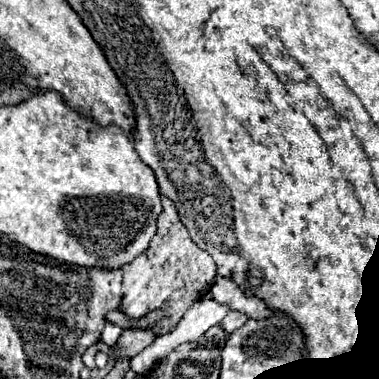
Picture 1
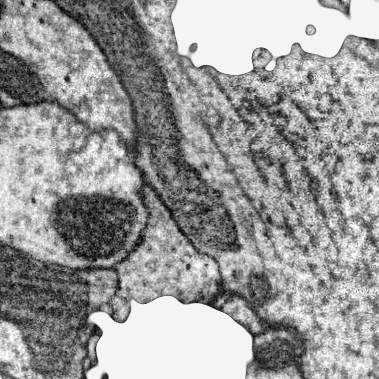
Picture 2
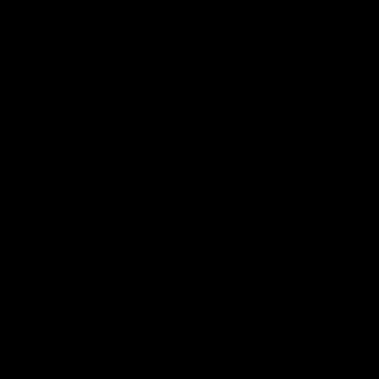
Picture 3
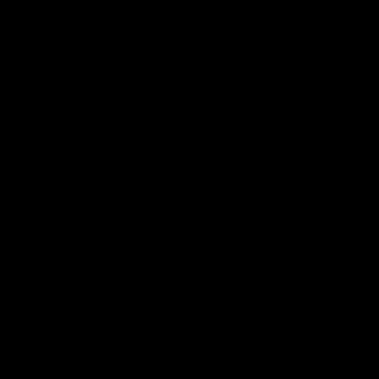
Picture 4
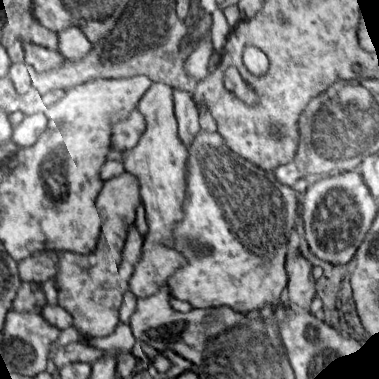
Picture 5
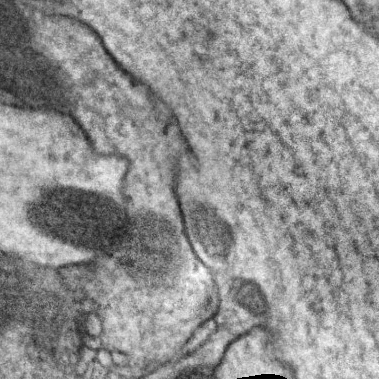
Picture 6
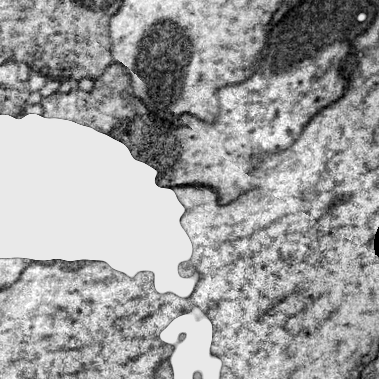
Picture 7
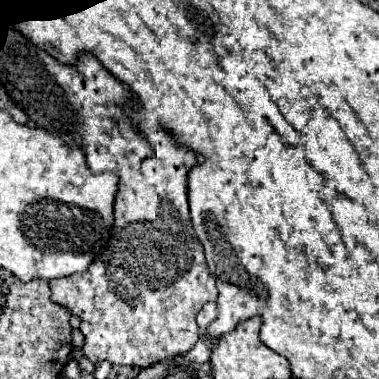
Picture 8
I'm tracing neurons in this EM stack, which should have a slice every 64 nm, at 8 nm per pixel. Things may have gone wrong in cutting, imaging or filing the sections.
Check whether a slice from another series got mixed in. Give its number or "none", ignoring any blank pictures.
5

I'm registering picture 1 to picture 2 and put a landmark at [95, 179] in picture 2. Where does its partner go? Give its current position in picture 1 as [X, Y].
[100, 177]

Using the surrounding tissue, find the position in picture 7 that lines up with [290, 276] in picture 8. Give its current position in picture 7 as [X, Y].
[94, 288]

